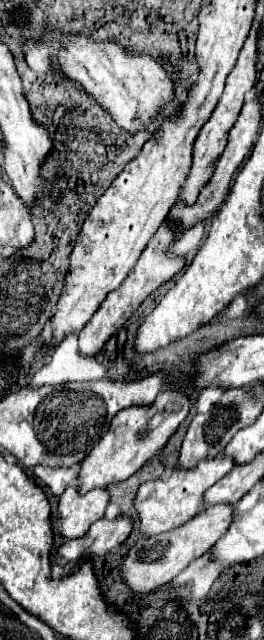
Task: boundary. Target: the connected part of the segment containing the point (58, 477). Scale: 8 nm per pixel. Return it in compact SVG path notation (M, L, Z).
M37 465L37 467L33 467L33 473L57 497L67 489L67 485L73 485L75 479L77 479L77 469L75 467L43 467L43 465Z

